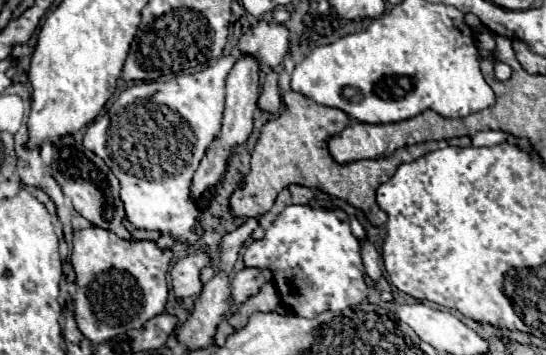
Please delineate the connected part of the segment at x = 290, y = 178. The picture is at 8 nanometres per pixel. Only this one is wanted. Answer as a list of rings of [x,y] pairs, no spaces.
[[[283,93],[283,103],[285,103],[283,113],[263,125],[261,137],[251,153],[251,171],[231,195],[233,215],[245,217],[263,215],[273,207],[281,189],[285,189],[291,183],[297,183],[345,199],[353,207],[361,209],[373,225],[381,227],[387,223],[387,213],[375,201],[377,187],[389,181],[401,163],[413,161],[423,153],[443,147],[443,141],[423,141],[419,145],[397,149],[393,155],[385,159],[363,159],[341,165],[331,157],[327,141],[333,135],[341,133],[351,123],[349,115],[345,115],[345,111],[341,109],[315,105],[315,101],[303,97],[301,93]]]

